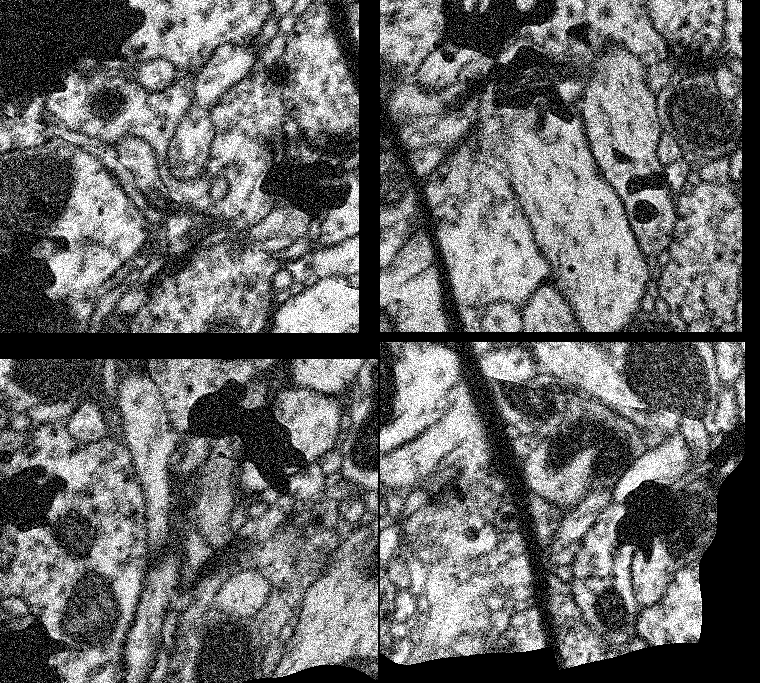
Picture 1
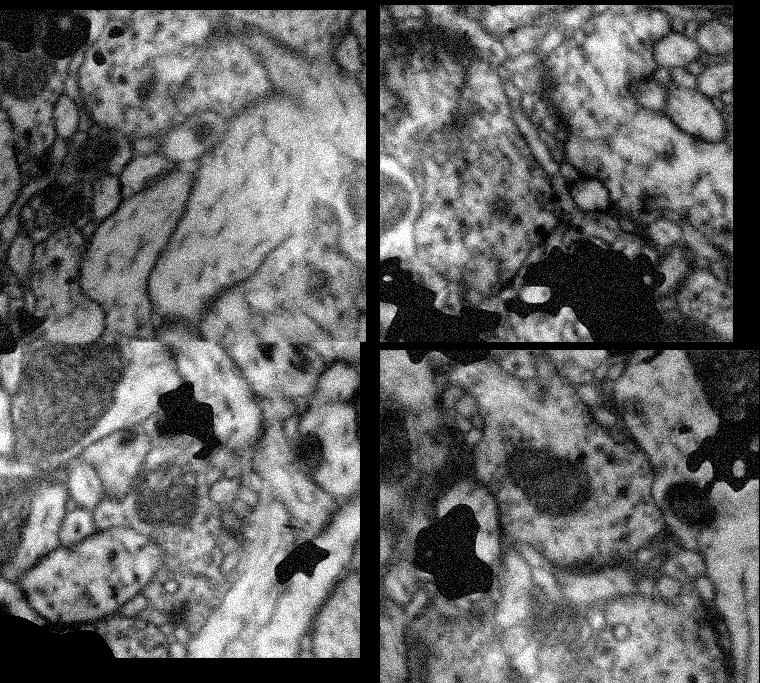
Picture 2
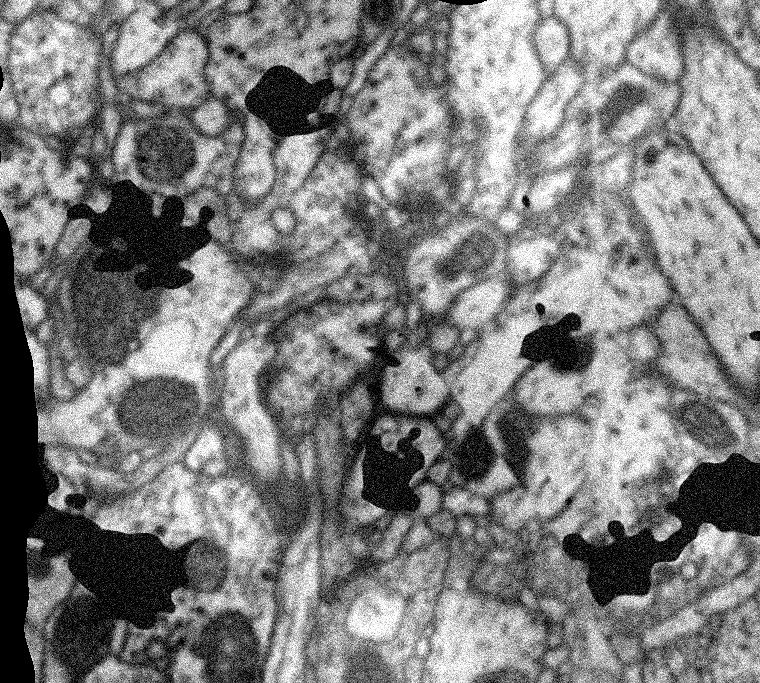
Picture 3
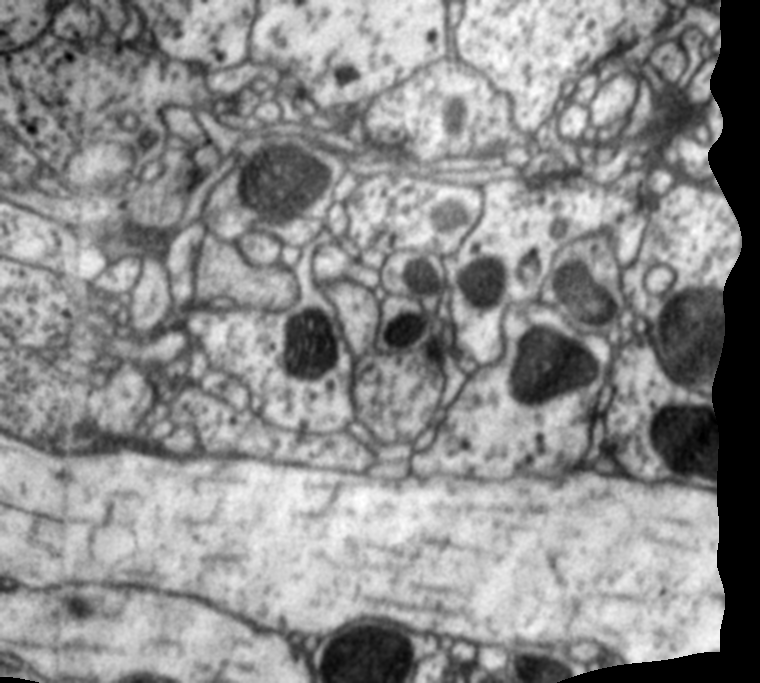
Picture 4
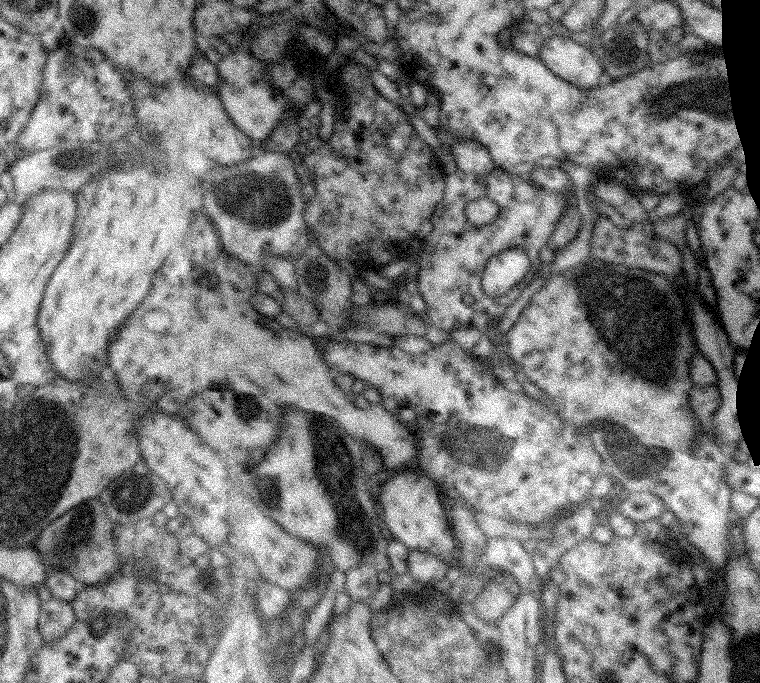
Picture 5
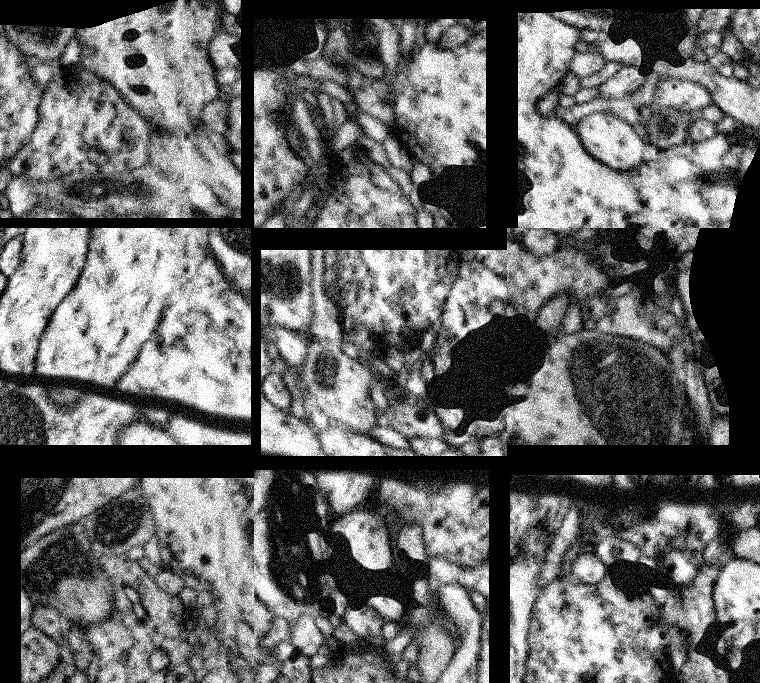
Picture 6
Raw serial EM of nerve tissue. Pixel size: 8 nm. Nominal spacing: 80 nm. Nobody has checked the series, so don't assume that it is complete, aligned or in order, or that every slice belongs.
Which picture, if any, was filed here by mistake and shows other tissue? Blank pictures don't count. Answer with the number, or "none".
4

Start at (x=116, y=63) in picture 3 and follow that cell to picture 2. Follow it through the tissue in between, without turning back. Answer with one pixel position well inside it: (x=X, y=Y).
(x=692, y=111)

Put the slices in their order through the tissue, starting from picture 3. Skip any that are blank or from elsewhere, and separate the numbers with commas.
3, 1, 6, 5, 2

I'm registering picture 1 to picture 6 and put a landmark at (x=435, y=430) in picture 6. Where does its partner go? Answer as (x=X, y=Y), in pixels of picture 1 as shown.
(x=269, y=229)

